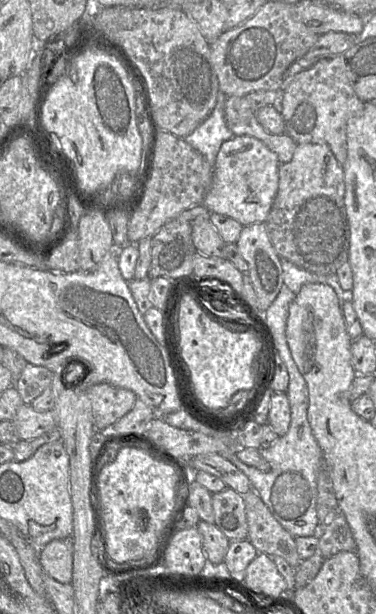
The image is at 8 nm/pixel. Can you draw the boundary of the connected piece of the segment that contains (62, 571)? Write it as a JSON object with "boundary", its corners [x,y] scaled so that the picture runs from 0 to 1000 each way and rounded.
{"boundary":[[[186,876],[144,878],[104,896],[104,915],[130,938],[162,950],[189,950],[194,930],[194,879]]]}

